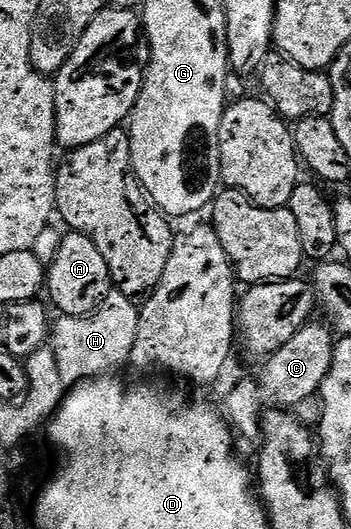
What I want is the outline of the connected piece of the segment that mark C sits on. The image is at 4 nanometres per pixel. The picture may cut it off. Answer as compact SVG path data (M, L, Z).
M327 325L303 326L293 338L286 340L278 352L263 363L264 375L257 382L240 382L228 394L222 413L237 435L252 442L261 437L260 423L273 408L294 408L302 400L315 395L326 380L332 363L334 334Z

